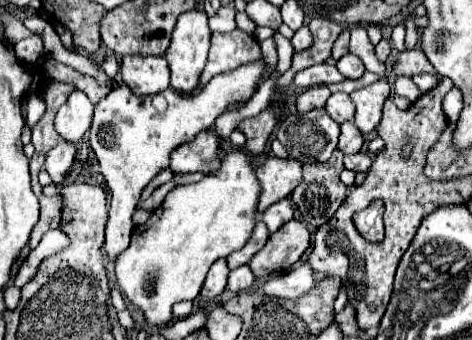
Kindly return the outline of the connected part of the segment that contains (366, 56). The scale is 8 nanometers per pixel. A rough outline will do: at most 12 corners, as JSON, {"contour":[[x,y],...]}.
{"contour":[[351,26],[349,52],[369,72],[387,80],[385,64],[375,60],[365,26]]}

